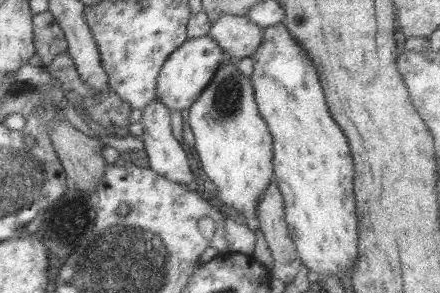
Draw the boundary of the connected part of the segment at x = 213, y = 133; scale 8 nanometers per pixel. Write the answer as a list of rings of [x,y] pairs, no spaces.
[[[237,61],[223,62],[215,72],[213,80],[203,89],[199,98],[189,107],[189,122],[196,143],[197,154],[207,178],[215,183],[219,196],[211,197],[214,203],[224,212],[226,208],[235,208],[247,220],[247,228],[252,231],[259,229],[259,219],[255,217],[255,206],[259,204],[259,196],[276,178],[273,164],[273,138],[267,122],[261,116],[251,78],[242,74]]]

